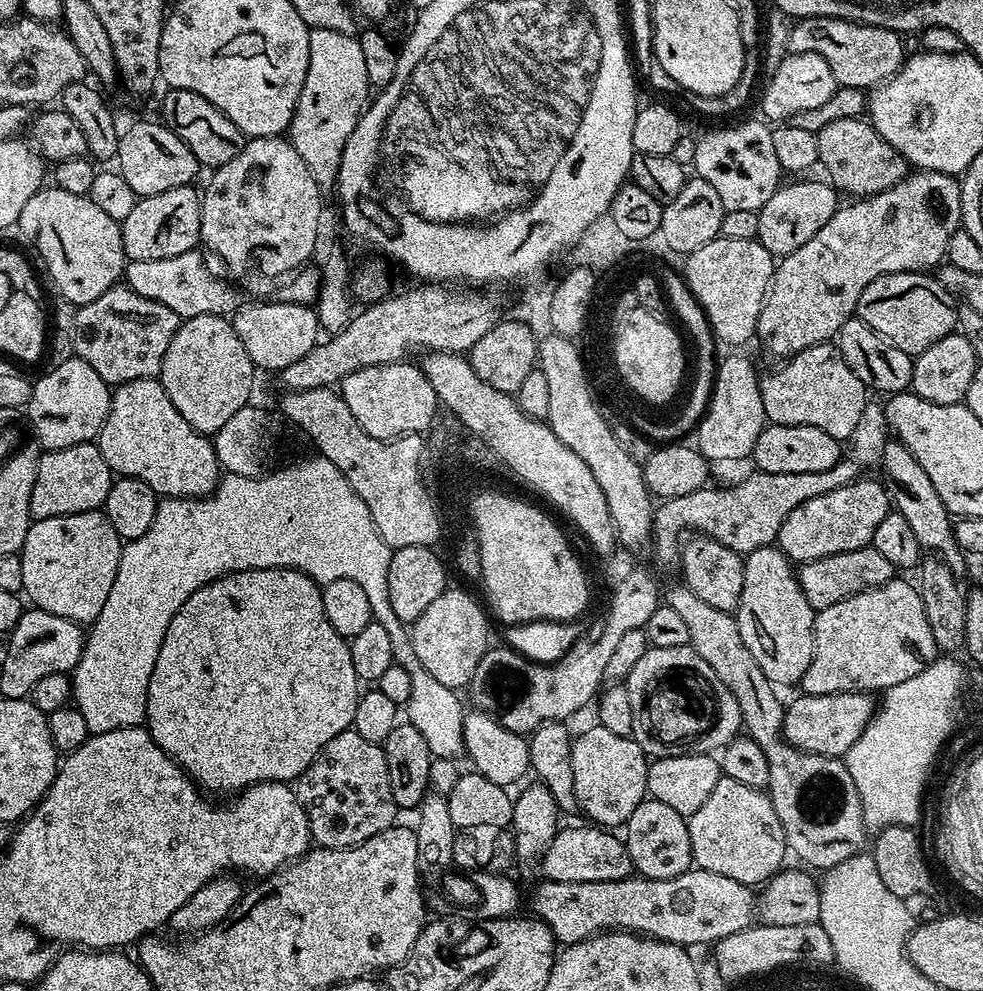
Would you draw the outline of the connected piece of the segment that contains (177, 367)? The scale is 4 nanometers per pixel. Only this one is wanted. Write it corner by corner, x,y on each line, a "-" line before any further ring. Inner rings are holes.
195,316
184,320
174,338
170,338
158,379
170,402
174,402
174,410
178,410
196,432
215,434
234,418
234,414
238,414
238,410
249,407
252,372
254,366
250,354
246,354
238,334
234,334
231,319

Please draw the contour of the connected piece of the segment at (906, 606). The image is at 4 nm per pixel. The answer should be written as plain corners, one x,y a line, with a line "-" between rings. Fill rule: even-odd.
894,578
882,586
854,594
842,602
834,602
834,606
817,611
814,654
810,670
806,670
799,683
803,695
835,692
880,694
890,686
898,686
898,682
906,682
906,678
914,678
914,674
922,674
922,670
926,670
926,666
938,658
934,634
930,634
930,622
926,622
920,589
915,583
907,584
900,579

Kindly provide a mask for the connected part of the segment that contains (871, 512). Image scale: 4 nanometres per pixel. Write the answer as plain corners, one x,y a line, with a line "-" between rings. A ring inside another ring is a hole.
858,478
830,494
810,498
798,510
790,510
790,518
782,522
776,535
776,544
789,560
797,565
826,558
830,554
842,554
846,550
867,548
874,538
874,530
890,510
890,493
879,479

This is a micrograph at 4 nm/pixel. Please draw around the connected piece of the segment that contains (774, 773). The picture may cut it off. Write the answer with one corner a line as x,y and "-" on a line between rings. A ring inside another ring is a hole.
677,582
672,589
667,589
666,602
683,619
686,630
690,633
688,644
718,674
718,678
734,694
734,698
740,707
740,719
742,728
747,735
751,736
758,746
762,746
762,754
766,754
766,762
770,766
770,778
768,779
767,794
772,800
774,814
778,814
778,822
782,822
784,831
784,843
787,851
792,852
801,860
801,865
809,869
827,870
846,862
852,856
861,851
864,844
864,811
862,802
858,794
858,786
854,786
854,778
850,778
850,770
844,765
843,759
814,754
796,747
795,744
789,744
784,739
782,733
784,730
784,705
775,697
773,685
762,674
762,666
754,662
754,654
746,650
746,642
742,642
742,634
738,634
738,622
735,615
731,612
714,610
714,606
709,606
694,594
683,583

